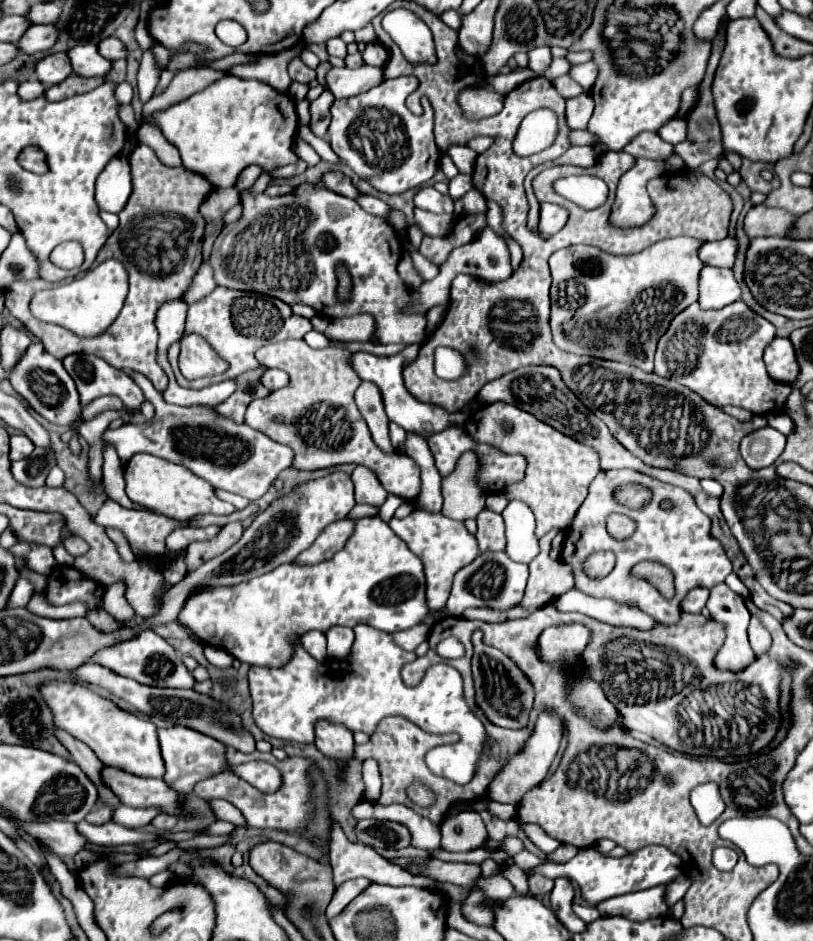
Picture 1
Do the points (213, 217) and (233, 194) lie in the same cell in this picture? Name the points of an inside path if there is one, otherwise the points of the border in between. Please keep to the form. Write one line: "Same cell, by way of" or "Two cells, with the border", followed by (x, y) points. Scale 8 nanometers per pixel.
Same cell, by way of (217, 201)

